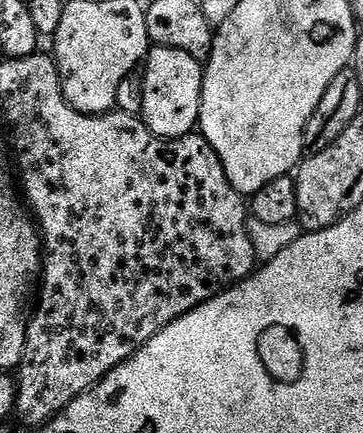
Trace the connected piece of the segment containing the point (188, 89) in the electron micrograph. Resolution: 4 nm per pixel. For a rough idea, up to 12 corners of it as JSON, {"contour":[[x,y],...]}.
{"contour":[[154,46],[144,59],[142,121],[156,138],[198,124],[203,63]]}

